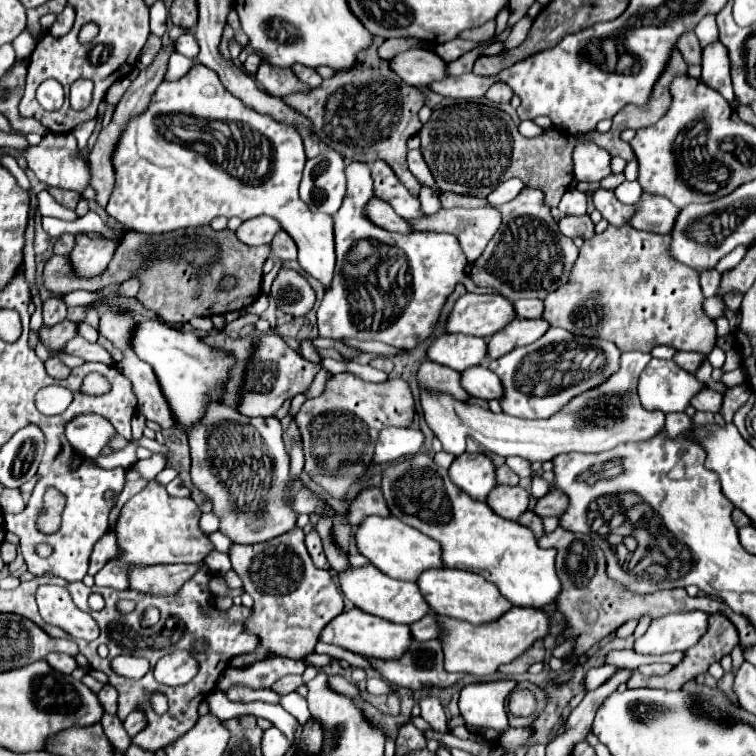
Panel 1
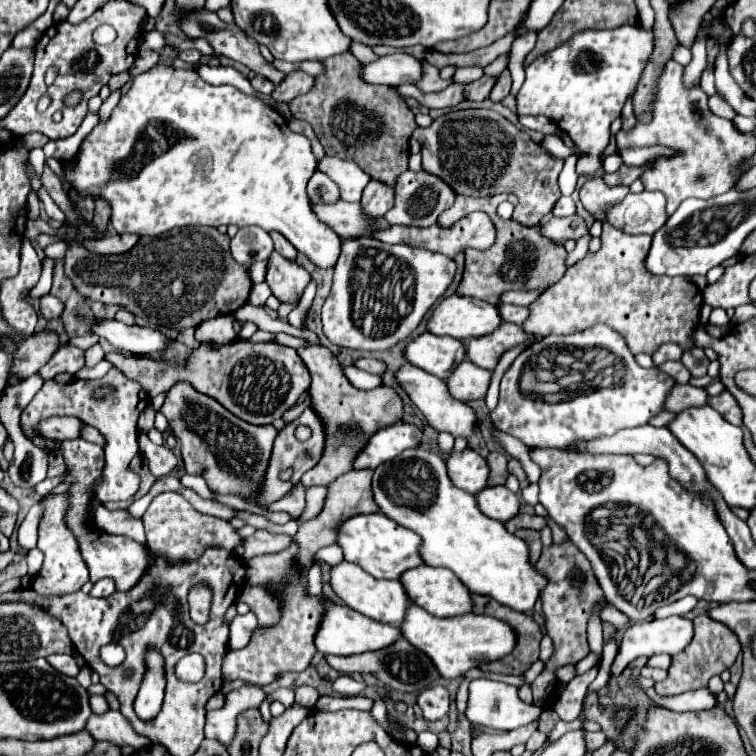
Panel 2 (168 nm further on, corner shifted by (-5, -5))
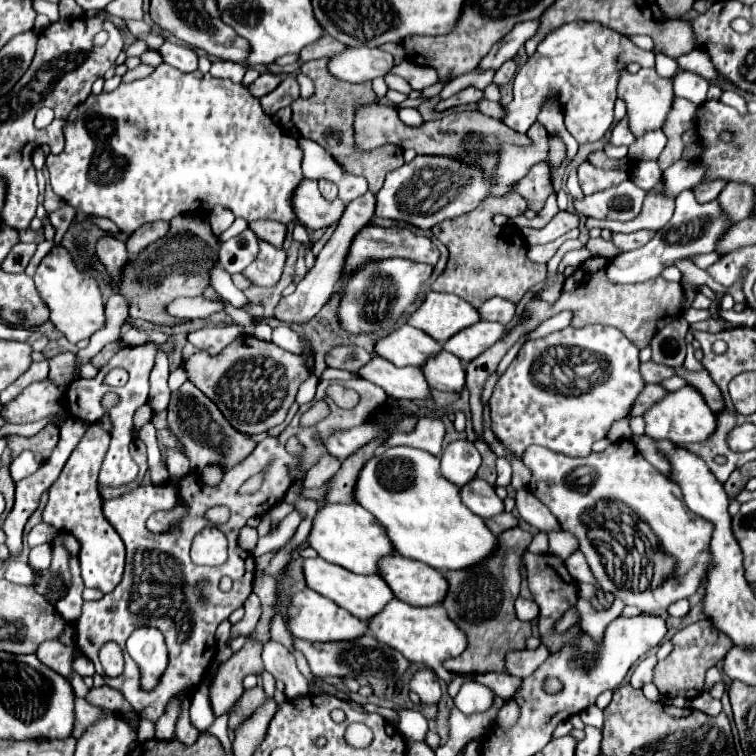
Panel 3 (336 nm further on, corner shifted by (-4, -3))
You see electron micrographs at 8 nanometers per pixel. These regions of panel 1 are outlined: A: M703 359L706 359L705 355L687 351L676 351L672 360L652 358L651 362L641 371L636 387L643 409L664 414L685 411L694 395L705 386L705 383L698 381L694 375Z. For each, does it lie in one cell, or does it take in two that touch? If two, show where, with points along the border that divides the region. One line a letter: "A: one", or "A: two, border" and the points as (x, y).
A: two, border (671, 360), (680, 368), (693, 374)

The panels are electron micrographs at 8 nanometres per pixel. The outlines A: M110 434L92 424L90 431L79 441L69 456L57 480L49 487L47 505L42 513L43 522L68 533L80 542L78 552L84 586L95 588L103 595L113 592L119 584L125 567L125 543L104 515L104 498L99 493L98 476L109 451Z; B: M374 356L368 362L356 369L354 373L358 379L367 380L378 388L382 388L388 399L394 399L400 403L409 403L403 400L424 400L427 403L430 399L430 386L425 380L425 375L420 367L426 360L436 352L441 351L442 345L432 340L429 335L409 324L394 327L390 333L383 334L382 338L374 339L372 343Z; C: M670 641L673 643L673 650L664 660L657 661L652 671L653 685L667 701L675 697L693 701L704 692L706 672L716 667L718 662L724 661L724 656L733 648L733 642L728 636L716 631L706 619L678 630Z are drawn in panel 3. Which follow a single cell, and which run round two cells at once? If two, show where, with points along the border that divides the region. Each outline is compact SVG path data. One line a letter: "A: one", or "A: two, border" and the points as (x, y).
A: one
B: two, border (374, 355), (376, 354), (388, 359), (397, 366), (415, 365), (419, 367)
C: one

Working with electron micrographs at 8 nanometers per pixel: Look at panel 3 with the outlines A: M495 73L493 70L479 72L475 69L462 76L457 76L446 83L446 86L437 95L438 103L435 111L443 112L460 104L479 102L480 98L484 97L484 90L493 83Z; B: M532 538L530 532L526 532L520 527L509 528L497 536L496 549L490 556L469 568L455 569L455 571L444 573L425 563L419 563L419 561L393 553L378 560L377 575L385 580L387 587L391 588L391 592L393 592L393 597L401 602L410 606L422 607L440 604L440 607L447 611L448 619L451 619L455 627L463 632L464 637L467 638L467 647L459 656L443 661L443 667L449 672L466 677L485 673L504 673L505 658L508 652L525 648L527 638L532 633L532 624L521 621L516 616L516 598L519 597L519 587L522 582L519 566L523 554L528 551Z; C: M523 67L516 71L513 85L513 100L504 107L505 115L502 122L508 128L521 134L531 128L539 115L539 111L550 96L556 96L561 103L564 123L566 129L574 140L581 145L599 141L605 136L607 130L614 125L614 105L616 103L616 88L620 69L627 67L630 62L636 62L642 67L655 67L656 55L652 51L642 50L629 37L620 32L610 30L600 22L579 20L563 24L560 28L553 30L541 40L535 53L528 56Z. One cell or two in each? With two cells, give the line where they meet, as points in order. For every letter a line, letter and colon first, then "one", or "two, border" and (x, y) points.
A: two, border (483, 91), (469, 85), (449, 97), (438, 100)
B: two, border (444, 573), (443, 578), (446, 581), (447, 588), (439, 601), (440, 603)
C: one

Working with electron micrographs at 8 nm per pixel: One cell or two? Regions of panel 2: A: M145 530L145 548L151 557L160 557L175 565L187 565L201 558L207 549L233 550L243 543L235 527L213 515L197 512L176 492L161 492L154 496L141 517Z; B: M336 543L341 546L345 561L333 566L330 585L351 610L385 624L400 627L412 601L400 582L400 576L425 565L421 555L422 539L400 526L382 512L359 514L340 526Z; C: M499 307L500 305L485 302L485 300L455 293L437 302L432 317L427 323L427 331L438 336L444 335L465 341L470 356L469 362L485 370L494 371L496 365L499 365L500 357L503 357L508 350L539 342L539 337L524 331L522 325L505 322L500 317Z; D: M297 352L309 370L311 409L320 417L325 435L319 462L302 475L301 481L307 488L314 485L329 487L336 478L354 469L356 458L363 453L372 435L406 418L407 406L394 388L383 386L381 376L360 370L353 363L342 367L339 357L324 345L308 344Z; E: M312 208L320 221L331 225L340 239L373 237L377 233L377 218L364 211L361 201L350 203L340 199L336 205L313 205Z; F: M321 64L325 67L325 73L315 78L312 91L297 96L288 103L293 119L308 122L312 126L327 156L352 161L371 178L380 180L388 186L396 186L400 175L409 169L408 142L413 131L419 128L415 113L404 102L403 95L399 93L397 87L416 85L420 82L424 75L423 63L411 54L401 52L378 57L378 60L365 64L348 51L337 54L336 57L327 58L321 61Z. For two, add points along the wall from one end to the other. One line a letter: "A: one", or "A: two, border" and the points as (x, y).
A: one
B: two, border (345, 561), (359, 565), (375, 577), (397, 579), (399, 581)
C: two, border (504, 321), (497, 329), (490, 333), (480, 337), (471, 337), (466, 342)
D: two, border (343, 367), (342, 370), (345, 377), (358, 389), (370, 389), (380, 384), (382, 385)
E: one
F: two, border (366, 64), (362, 69), (362, 77), (366, 81), (396, 87)

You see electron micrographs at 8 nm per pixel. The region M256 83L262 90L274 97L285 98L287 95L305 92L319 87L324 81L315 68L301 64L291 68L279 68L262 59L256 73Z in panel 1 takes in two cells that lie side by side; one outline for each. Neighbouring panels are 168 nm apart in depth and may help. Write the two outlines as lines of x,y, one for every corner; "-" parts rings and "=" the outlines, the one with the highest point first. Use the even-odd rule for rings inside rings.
262,59
256,73
256,83
262,90
274,97
285,98
287,95
309,91
307,85
299,81
291,68
279,68
=
296,64
292,65
291,70
293,70
293,74
299,78
299,81
307,85
307,88
314,89
314,87
319,87
324,81
323,78
317,74
315,68

